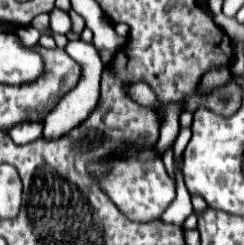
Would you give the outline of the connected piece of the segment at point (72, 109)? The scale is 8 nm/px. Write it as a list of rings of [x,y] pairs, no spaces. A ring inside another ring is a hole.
[[[72,40],[66,44],[66,54],[72,56],[76,62],[82,64],[82,80],[78,82],[78,86],[68,92],[58,104],[56,108],[44,118],[44,140],[56,140],[58,136],[66,136],[66,132],[70,132],[70,128],[76,128],[80,126],[80,122],[84,122],[96,108],[96,102],[100,98],[100,76],[104,72],[104,64],[96,52],[96,48],[88,42],[82,42],[82,40]]]

